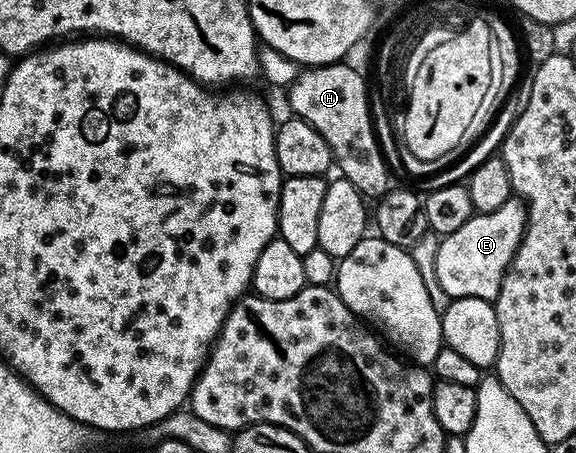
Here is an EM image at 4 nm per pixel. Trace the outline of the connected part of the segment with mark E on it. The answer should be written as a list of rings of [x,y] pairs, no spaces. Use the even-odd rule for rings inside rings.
[[[513,199],[502,203],[498,211],[476,213],[458,231],[447,234],[438,247],[436,270],[438,283],[449,299],[473,297],[495,302],[502,279],[524,238],[528,210],[523,201]]]

